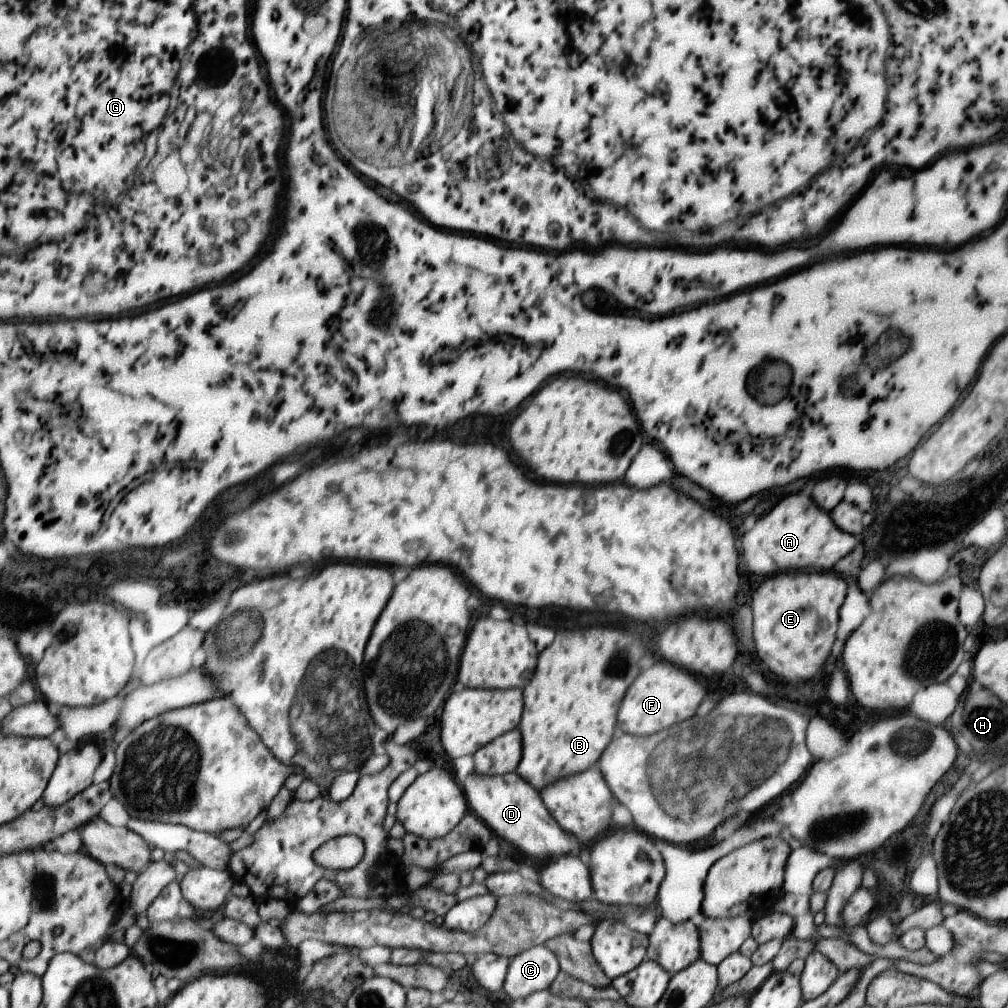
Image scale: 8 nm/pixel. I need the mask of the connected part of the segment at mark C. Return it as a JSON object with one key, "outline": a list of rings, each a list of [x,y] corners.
{"outline":[[[530,945],[527,949],[509,955],[508,972],[503,992],[511,1000],[519,1000],[548,988],[557,972],[559,959],[543,945]]]}

